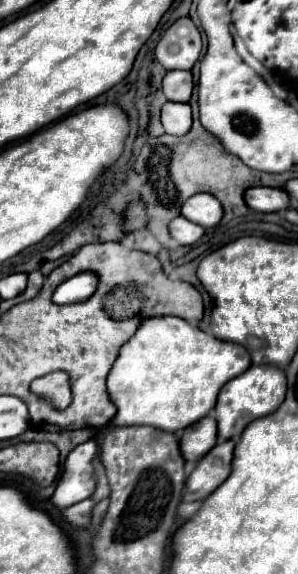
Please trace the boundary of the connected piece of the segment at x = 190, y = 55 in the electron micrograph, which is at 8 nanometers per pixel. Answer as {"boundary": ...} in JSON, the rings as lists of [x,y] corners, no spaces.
{"boundary":[[[189,17],[177,19],[155,47],[155,57],[165,69],[191,69],[201,55],[201,35]]]}

